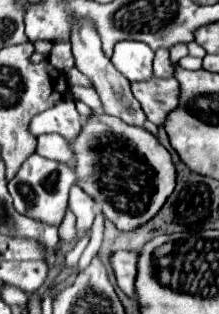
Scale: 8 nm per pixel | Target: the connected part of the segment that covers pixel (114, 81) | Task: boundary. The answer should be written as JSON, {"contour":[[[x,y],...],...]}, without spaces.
{"contour":[[[84,22],[82,28],[76,28],[72,32],[72,52],[76,58],[76,68],[90,78],[92,88],[98,92],[98,98],[102,102],[102,108],[106,114],[110,116],[118,116],[120,120],[134,124],[134,126],[142,126],[146,116],[142,112],[142,108],[138,108],[138,100],[134,98],[134,94],[130,92],[130,82],[114,68],[114,64],[110,62],[110,58],[106,58],[106,54],[100,48],[100,38],[96,34],[96,30],[90,26],[90,22]]]}

